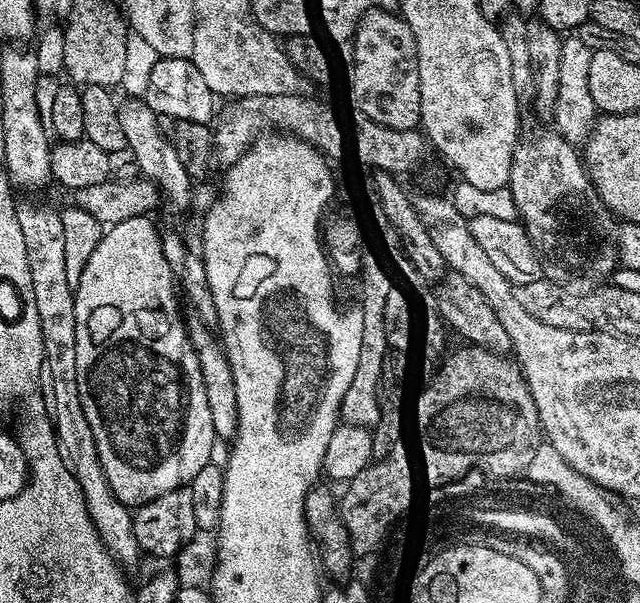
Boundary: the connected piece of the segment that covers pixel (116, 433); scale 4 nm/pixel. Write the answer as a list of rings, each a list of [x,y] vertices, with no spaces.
[[[138,218],[135,220],[124,220],[118,224],[110,224],[104,229],[104,236],[95,246],[94,252],[90,256],[90,260],[87,261],[85,269],[83,270],[81,277],[75,283],[75,295],[74,295],[74,316],[75,316],[75,370],[77,371],[77,384],[78,384],[78,396],[79,402],[82,404],[82,412],[86,415],[87,426],[91,428],[91,434],[94,435],[95,450],[97,451],[97,458],[102,466],[102,473],[106,476],[106,480],[109,483],[110,490],[114,492],[115,498],[119,502],[128,506],[136,506],[138,504],[145,504],[151,498],[159,498],[163,494],[167,494],[171,490],[188,485],[189,481],[195,478],[195,474],[199,474],[199,470],[203,470],[205,464],[210,463],[211,457],[209,456],[213,452],[213,443],[215,443],[215,437],[213,434],[213,423],[211,422],[211,406],[207,406],[207,394],[205,393],[205,387],[203,386],[203,378],[201,377],[201,371],[199,370],[199,362],[195,358],[193,353],[193,347],[189,344],[189,334],[186,325],[183,320],[177,317],[177,300],[173,297],[173,288],[175,292],[175,277],[172,272],[169,271],[169,263],[163,258],[163,250],[161,249],[161,232],[159,228],[149,221],[149,218]]]

